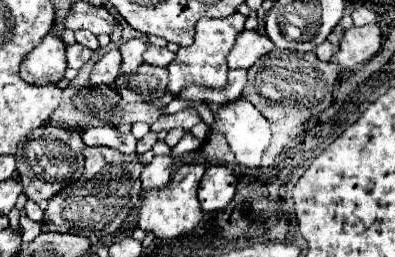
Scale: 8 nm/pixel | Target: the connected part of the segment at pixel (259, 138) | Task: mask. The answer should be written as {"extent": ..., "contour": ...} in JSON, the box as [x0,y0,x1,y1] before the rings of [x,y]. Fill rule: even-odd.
{"extent":[210,98,270,168],"contour":[[[236,98],[232,102],[222,104],[220,110],[214,114],[214,122],[210,128],[214,128],[216,132],[220,132],[226,138],[230,150],[236,156],[236,162],[242,166],[248,166],[248,168],[256,168],[260,164],[262,152],[270,144],[268,120],[262,116],[262,112],[258,112],[258,108],[254,108],[254,104],[250,104],[248,100],[242,100],[242,98]]]}

